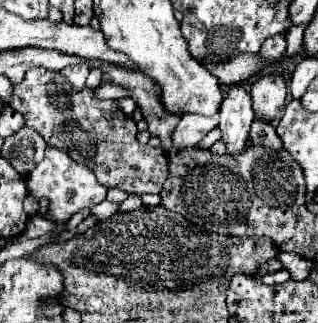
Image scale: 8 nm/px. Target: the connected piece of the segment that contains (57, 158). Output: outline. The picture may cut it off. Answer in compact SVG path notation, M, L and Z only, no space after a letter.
M54 147L46 149L46 157L36 165L34 171L30 171L30 175L26 179L26 185L28 185L28 193L32 197L36 197L36 199L48 197L50 207L58 207L60 211L66 209L68 219L74 213L78 213L82 209L90 209L90 207L94 207L94 205L98 205L98 203L102 203L106 199L106 187L102 187L96 181L94 171L88 169L86 165L76 163L64 151L54 149Z

